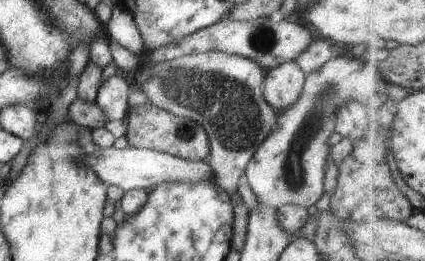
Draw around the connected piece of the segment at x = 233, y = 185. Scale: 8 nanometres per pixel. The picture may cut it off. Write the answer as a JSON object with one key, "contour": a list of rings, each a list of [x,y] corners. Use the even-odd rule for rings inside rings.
{"contour":[[[195,51],[154,62],[150,56],[146,52],[135,71],[130,72],[134,83],[140,83],[138,91],[157,109],[186,117],[206,131],[209,152],[204,160],[214,173],[214,182],[230,197],[238,197],[237,184],[246,163],[276,125],[276,112],[262,95],[266,71],[248,57],[216,51]]]}

